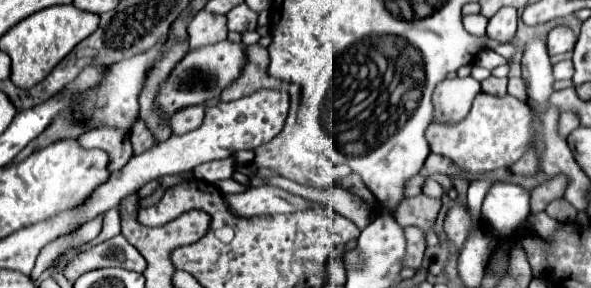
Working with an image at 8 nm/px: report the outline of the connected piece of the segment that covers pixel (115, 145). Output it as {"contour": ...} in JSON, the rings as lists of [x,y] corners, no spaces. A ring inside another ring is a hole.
{"contour":[[[99,127],[95,131],[87,131],[83,137],[79,137],[81,147],[101,147],[109,153],[111,157],[111,173],[123,167],[131,157],[131,141],[129,141],[129,131],[119,129],[119,127]]]}

